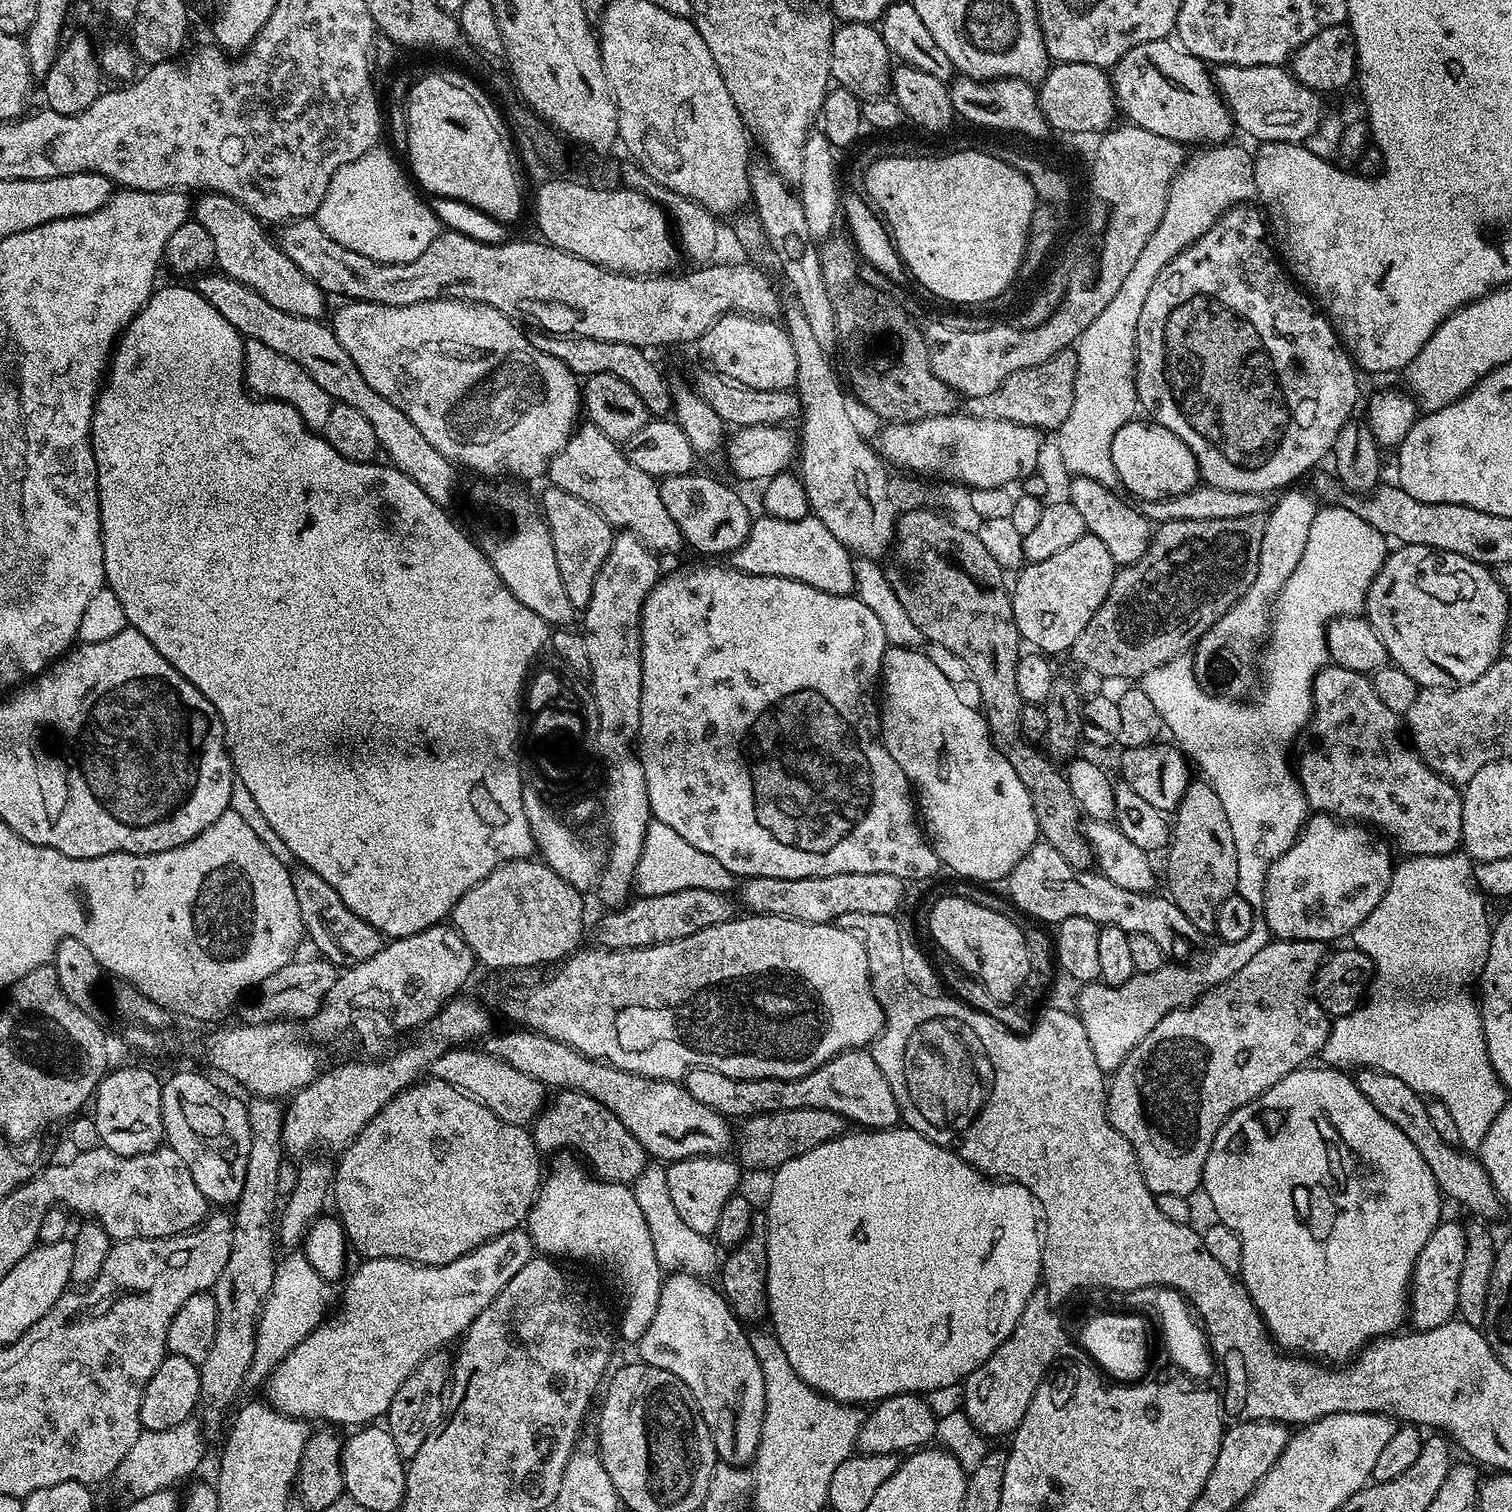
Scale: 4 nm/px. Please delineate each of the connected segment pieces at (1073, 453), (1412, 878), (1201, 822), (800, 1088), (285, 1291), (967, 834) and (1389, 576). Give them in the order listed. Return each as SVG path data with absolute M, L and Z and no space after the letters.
M1225 142L1199 151L1202 153L1193 160L1191 157L1173 176L1172 184L1168 188L1166 210L1162 210L1162 222L1158 222L1154 234L1150 234L1146 246L1142 246L1142 252L1135 259L1130 274L1126 274L1126 279L1119 287L1118 294L1114 294L1113 300L1106 305L1106 310L1102 310L1102 314L1098 314L1098 318L1094 318L1094 322L1086 326L1086 330L1074 345L1076 354L1074 398L1066 422L1058 429L1058 441L1062 448L1063 461L1072 476L1094 478L1094 482L1102 482L1102 486L1113 490L1121 487L1118 470L1114 470L1112 447L1114 434L1118 434L1118 430L1122 430L1122 426L1132 421L1138 412L1136 398L1138 314L1142 314L1142 305L1146 302L1146 297L1150 295L1150 286L1154 286L1154 278L1158 278L1158 274L1166 270L1168 263L1178 258L1178 254L1185 252L1195 240L1202 238L1202 234L1206 234L1206 230L1210 230L1210 226L1214 226L1218 218L1222 218L1237 204L1247 204L1256 196L1256 183L1252 173L1253 153L1232 143Z
M1463 851L1447 852L1445 856L1409 856L1401 859L1392 869L1392 877L1386 886L1386 894L1382 894L1382 902L1374 906L1374 910L1365 918L1368 923L1368 951L1367 956L1372 960L1374 979L1370 991L1360 1007L1353 1010L1348 1016L1337 1016L1331 1021L1328 1040L1324 1043L1323 1059L1329 1065L1339 1066L1344 1070L1363 1070L1375 1068L1378 1072L1394 1074L1394 1078L1402 1078L1406 1086L1420 1093L1425 1098L1440 1100L1450 1110L1455 1124L1458 1126L1460 1144L1465 1149L1479 1149L1492 1125L1492 1119L1504 1109L1506 1103L1506 1089L1496 1076L1494 1066L1488 1057L1488 1047L1484 1037L1484 1019L1480 1017L1480 1005L1474 995L1474 985L1484 975L1484 967L1490 954L1492 941L1492 924L1488 920L1488 912L1484 909L1485 893L1476 887L1476 874L1473 861L1469 860Z
M1203 778L1193 779L1189 783L1180 805L1174 809L1167 856L1167 895L1176 903L1178 910L1186 914L1197 933L1215 933L1218 906L1222 906L1226 898L1237 895L1238 850L1234 847L1234 834L1230 834L1230 822L1226 822L1222 798L1218 798L1211 784Z
M853 1050L839 1052L832 1060L816 1067L810 1074L797 1080L735 1080L726 1074L718 1074L713 1068L689 1068L682 1077L685 1090L694 1094L702 1106L710 1106L715 1112L721 1112L729 1118L747 1118L757 1116L763 1112L781 1112L782 1110L798 1110L799 1108L825 1108L834 1110L839 1116L849 1122L855 1122L868 1130L894 1128L901 1123L900 1111L890 1094L890 1086L886 1078L882 1078L882 1070L874 1062L871 1051Z
M288 1254L276 1266L276 1273L268 1291L268 1297L260 1310L256 1321L256 1334L254 1337L255 1359L275 1362L280 1360L298 1342L320 1327L329 1311L328 1303L332 1300L333 1285L323 1280L314 1270L314 1266L303 1254Z
M894 648L884 649L884 667L882 669L882 707L880 708L880 735L886 746L886 750L902 766L906 778L914 785L918 793L918 812L922 817L922 827L927 835L928 843L936 852L936 857L940 859L941 865L945 869L957 872L960 876L965 876L968 880L1000 880L1003 881L1011 872L1013 866L1027 854L1029 848L1038 840L1038 829L1034 810L1030 802L1028 791L1018 779L1018 774L1014 774L1014 766L1001 752L996 749L992 741L992 733L988 731L988 724L984 720L983 711L971 708L966 701L960 697L961 689L946 678L946 674L938 671L938 666L930 662L930 658L923 651L915 648Z
M1406 544L1397 547L1397 549L1397 552L1395 549L1389 551L1388 555L1385 556L1384 564L1380 567L1380 572L1370 586L1366 601L1366 619L1368 623L1374 626L1378 638L1382 638L1382 646L1386 646L1389 661L1406 674L1410 674L1410 678L1414 678L1416 685L1424 690L1451 690L1466 686L1470 682L1478 682L1478 678L1482 678L1482 674L1486 674L1486 670L1490 670L1490 666L1501 659L1504 646L1504 632L1510 626L1510 620L1508 620L1510 598L1504 592L1504 587L1500 584L1497 573L1487 564L1479 564L1462 554L1434 550L1430 546Z

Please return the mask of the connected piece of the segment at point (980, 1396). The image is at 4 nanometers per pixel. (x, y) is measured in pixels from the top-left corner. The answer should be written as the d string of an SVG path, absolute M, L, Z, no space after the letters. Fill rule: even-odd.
M1036 1287L1006 1342L1002 1342L1002 1346L998 1346L998 1350L994 1350L994 1354L990 1354L990 1358L963 1381L962 1411L985 1438L1007 1437L1015 1432L1038 1386L1057 1363L1056 1355L1064 1344L1064 1328L1056 1312L1044 1287Z

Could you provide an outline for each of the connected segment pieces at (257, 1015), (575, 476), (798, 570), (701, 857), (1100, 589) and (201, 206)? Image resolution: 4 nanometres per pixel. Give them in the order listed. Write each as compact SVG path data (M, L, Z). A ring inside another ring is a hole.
M296 958L291 964L274 970L274 974L270 974L270 978L266 978L258 985L260 997L250 1001L248 1005L245 1003L239 1009L239 1011L241 1010L239 1019L245 1024L275 1024L291 1020L302 1022L309 1016L313 1016L320 1008L320 1003L330 990L330 986L334 986L338 975L337 969L331 961L323 958L315 959L300 960L300 958Z
M591 422L581 423L577 427L559 454L548 464L546 476L547 479L552 479L549 480L551 487L566 490L566 494L574 494L574 498L582 498L582 502L594 506L594 510L598 510L598 514L602 514L602 518L606 518L606 522L612 525L613 529L632 532L652 552L663 554L682 548L684 536L678 530L678 522L670 518L670 513L662 502L657 477L646 474L646 470L638 470L638 466L634 466L634 462L624 456L621 445L606 438L606 434L602 434L602 430L598 430L598 426Z
M760 514L753 519L752 529L742 542L742 546L730 556L731 567L740 572L749 572L755 576L777 576L778 578L790 578L798 582L806 582L806 586L814 586L814 590L822 590L826 594L838 594L839 596L851 596L856 590L856 569L854 567L853 553L849 552L848 547L822 522L817 516L806 515L801 520L783 520L777 516Z
M653 819L646 830L646 842L642 846L642 858L638 858L636 867L635 891L640 896L654 894L674 894L678 890L710 890L711 892L729 891L734 877L718 858L710 858L710 854L702 854L698 846L690 846L682 834L670 830L660 820Z
M1085 534L1082 538L1078 538L1078 542L1066 546L1066 550L1058 550L1058 554L1042 562L1028 562L1023 566L1025 568L1021 570L1016 585L1011 585L1010 588L1012 613L1020 631L1021 641L1028 643L1029 640L1032 643L1029 645L1033 649L1044 654L1067 653L1078 638L1078 634L1086 630L1090 618L1094 618L1098 606L1102 606L1106 594L1110 594L1110 586L1118 571L1114 558L1110 558L1110 550L1106 550L1105 544L1099 538Z
M209 191L201 196L204 197L194 204L194 220L210 230L210 238L214 238L215 267L223 275L234 282L242 282L242 286L250 286L254 294L262 294L262 298L266 298L266 302L278 310L311 320L319 320L325 315L324 291L309 276L302 274L294 262L290 262L279 243L273 237L272 240L268 237L264 229L267 227L254 213L220 192Z

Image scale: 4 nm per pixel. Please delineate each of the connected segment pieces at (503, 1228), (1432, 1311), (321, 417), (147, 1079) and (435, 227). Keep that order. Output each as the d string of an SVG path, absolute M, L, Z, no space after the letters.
M421 1079L419 1082L409 1084L407 1088L400 1089L392 1100L382 1106L374 1119L349 1141L347 1147L339 1153L338 1159L340 1161L335 1161L334 1164L334 1179L330 1196L334 1204L336 1200L336 1208L340 1211L338 1213L339 1222L344 1228L347 1243L355 1251L357 1248L362 1254L361 1257L369 1260L394 1258L395 1260L410 1260L413 1264L449 1264L454 1262L458 1257L473 1252L478 1246L494 1239L495 1236L517 1231L527 1221L528 1211L532 1208L532 1202L540 1190L542 1179L540 1159L542 1156L537 1149L535 1140L532 1139L531 1131L524 1124L506 1122L468 1093L441 1080L427 1079Z
M1445 1219L1436 1227L1426 1242L1422 1254L1418 1254L1410 1281L1410 1295L1406 1312L1413 1329L1425 1332L1447 1324L1457 1315L1458 1278L1462 1278L1462 1262L1466 1262L1468 1233L1465 1225Z
M249 339L244 346L242 380L257 397L285 400L287 404L293 404L309 429L324 430L326 428L327 419L334 405L332 396L326 394L326 390L322 390L322 386L318 386L314 382L314 378L310 378L310 374L306 374L306 370L302 370L302 366L298 366L298 362L275 352L261 341Z
M114 1068L100 1079L100 1085L96 1087L94 1093L94 1105L96 1104L94 1119L100 1135L100 1144L109 1148L114 1154L123 1156L137 1156L153 1152L155 1148L161 1147L165 1139L161 1077L156 1077L148 1068Z
M371 148L366 154L354 158L354 162L346 162L346 166L330 178L326 198L314 219L327 236L346 246L346 250L366 254L366 258L374 258L383 264L405 264L414 262L414 258L434 242L442 225L406 172L404 177L399 162L391 156L393 153L385 148Z

